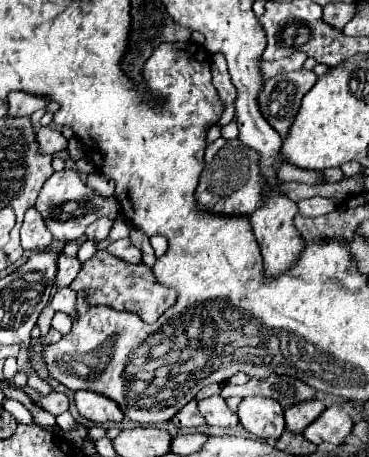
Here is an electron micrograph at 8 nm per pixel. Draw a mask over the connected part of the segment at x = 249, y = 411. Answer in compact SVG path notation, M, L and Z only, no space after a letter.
M244 397L238 407L238 417L244 429L258 439L276 441L286 427L284 409L266 397Z

